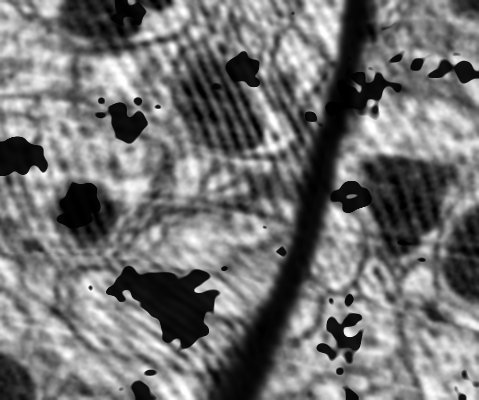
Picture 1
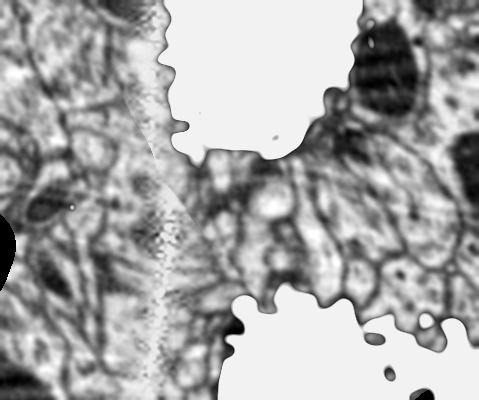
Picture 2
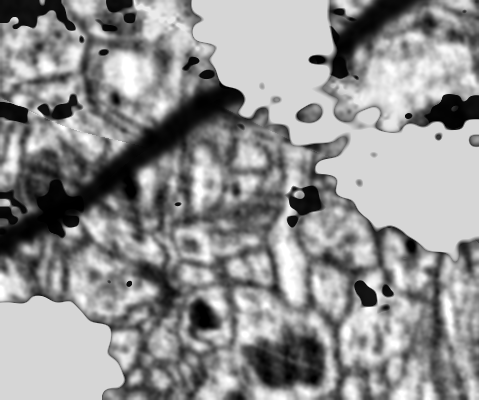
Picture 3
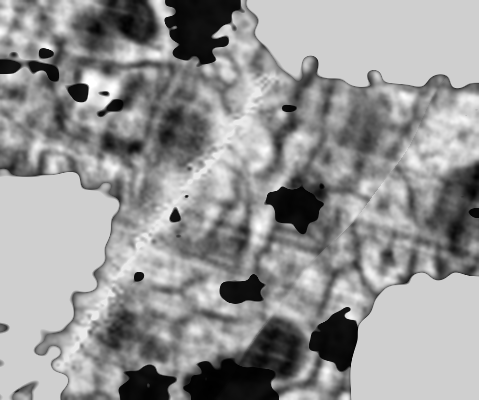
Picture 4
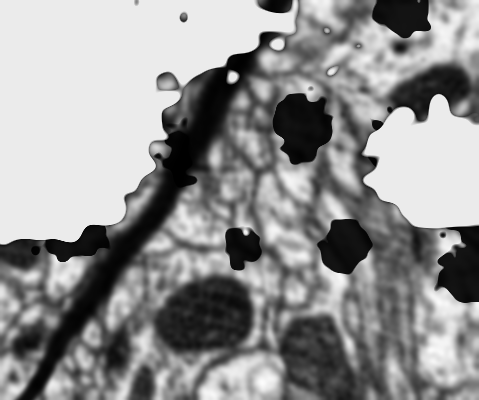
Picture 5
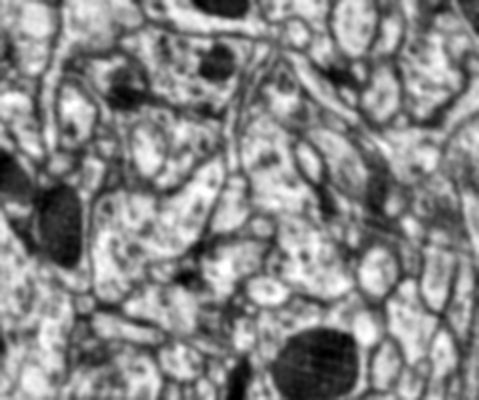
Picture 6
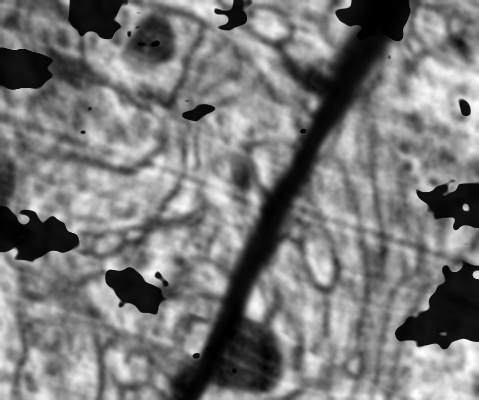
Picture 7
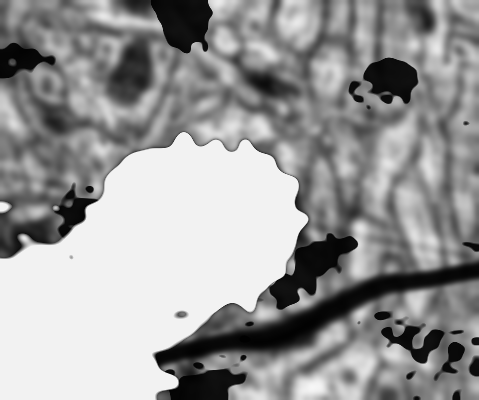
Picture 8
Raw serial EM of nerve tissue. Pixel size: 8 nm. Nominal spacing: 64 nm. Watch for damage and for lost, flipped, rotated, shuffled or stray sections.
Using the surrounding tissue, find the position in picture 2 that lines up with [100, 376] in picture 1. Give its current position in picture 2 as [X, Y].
[105, 399]

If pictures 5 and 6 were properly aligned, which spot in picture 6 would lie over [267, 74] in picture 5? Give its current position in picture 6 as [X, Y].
[405, 174]

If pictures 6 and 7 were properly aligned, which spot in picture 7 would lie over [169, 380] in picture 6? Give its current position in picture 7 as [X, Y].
[108, 382]

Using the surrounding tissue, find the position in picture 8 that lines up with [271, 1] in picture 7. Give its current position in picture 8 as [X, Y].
[226, 17]

